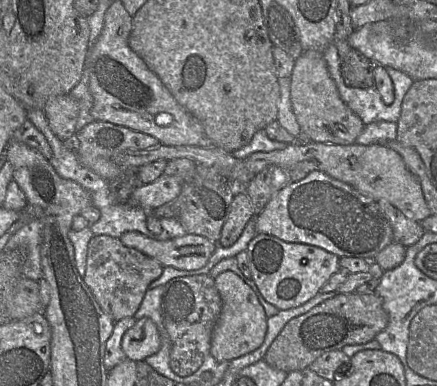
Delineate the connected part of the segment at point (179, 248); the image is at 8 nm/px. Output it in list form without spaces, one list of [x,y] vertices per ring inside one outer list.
[[[138,231],[125,232],[119,239],[125,246],[157,260],[164,267],[179,270],[196,270],[205,266],[218,244],[196,234],[159,241]]]

